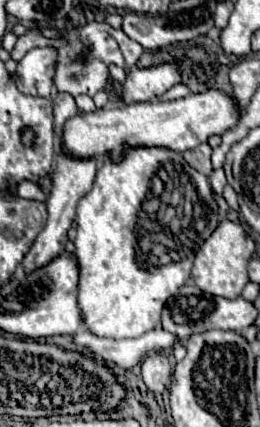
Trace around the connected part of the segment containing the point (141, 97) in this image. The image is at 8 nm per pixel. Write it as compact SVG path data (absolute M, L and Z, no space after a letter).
M161 64L151 68L135 68L127 74L125 84L121 86L121 96L127 102L145 102L159 98L165 90L179 82L177 64Z

